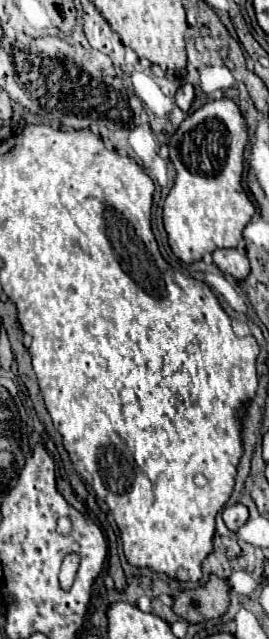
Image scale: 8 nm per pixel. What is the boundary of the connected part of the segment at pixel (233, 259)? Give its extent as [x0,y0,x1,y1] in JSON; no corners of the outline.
[213,247,249,279]

